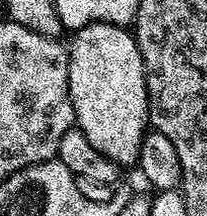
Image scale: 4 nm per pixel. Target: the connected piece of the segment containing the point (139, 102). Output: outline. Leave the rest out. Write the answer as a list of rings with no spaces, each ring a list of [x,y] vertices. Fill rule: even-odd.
[[[93,23],[83,29],[74,30],[67,50],[69,67],[69,95],[75,112],[75,125],[113,163],[120,167],[134,166],[139,160],[143,137],[149,131],[147,116],[147,76],[141,59],[141,51],[135,42],[135,34],[130,28],[109,23]]]

